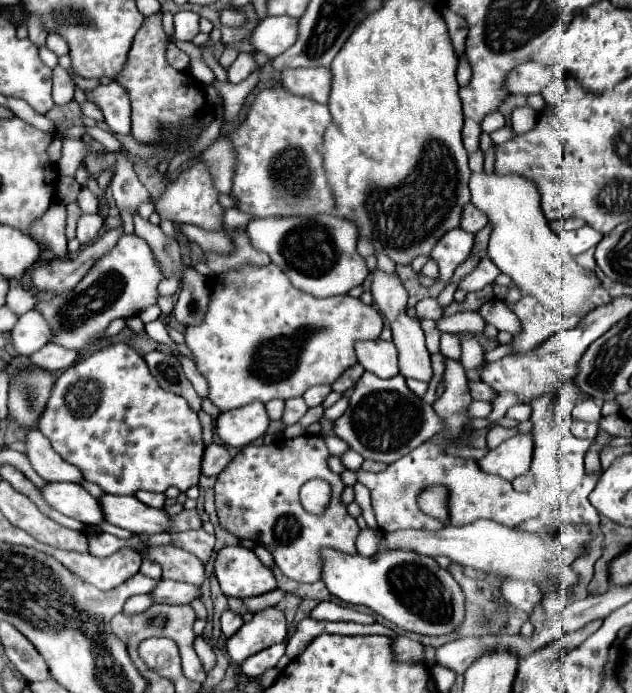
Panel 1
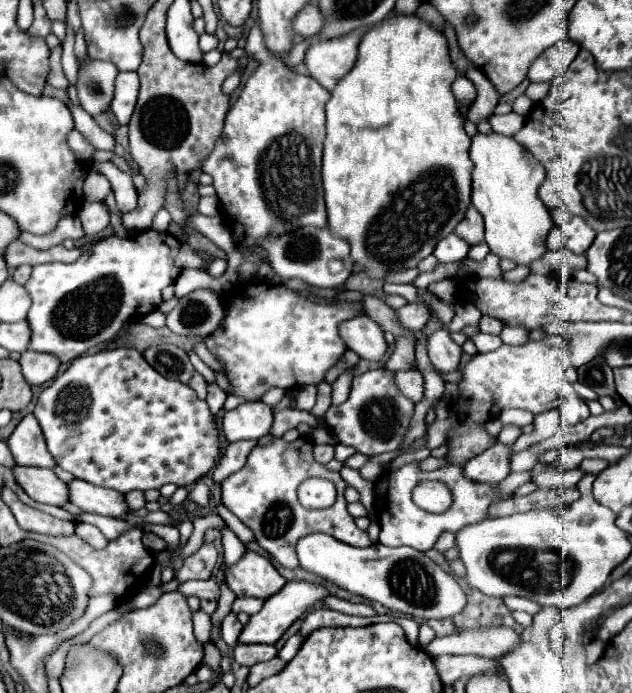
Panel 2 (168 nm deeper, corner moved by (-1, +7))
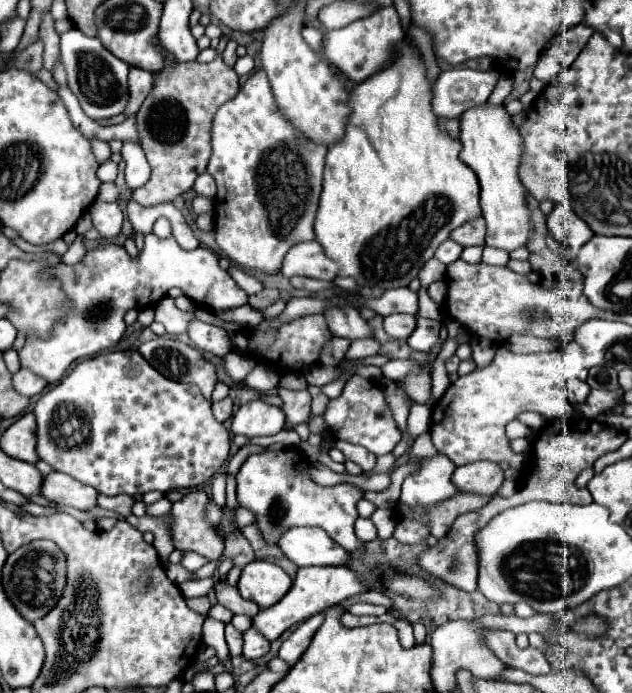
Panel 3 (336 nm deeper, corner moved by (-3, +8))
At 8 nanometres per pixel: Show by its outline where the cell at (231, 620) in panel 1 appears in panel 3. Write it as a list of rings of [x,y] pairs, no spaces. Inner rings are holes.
[[[230,622],[226,624],[226,644],[230,648],[230,656],[240,656],[242,654],[242,632],[238,632]]]

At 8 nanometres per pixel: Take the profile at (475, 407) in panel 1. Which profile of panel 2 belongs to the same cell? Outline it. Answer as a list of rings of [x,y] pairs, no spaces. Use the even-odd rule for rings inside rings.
[[[380,367],[380,369],[370,369],[370,371],[362,373],[362,375],[356,375],[354,381],[352,381],[352,393],[350,393],[348,401],[338,405],[338,407],[332,405],[328,409],[328,421],[326,421],[326,415],[324,415],[324,423],[338,437],[340,443],[352,445],[352,447],[356,447],[358,453],[364,453],[364,455],[380,455],[380,453],[386,453],[386,451],[400,449],[400,445],[404,443],[406,433],[410,429],[412,415],[414,415],[414,401],[410,401],[398,389],[396,379],[394,379],[394,371],[388,371],[388,369]]]

